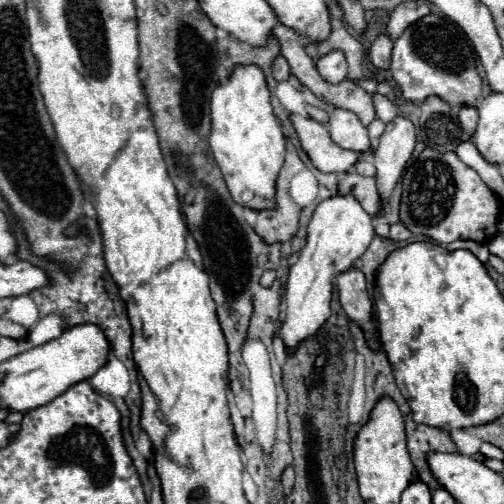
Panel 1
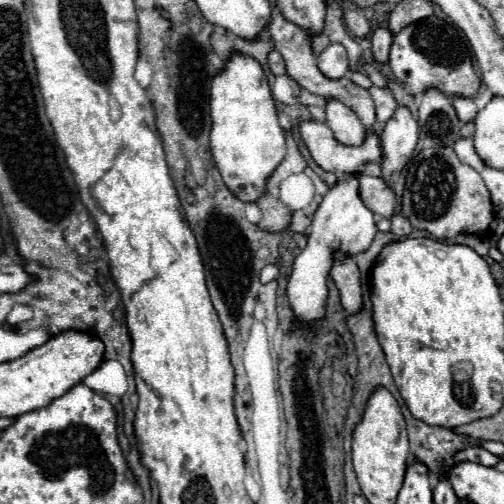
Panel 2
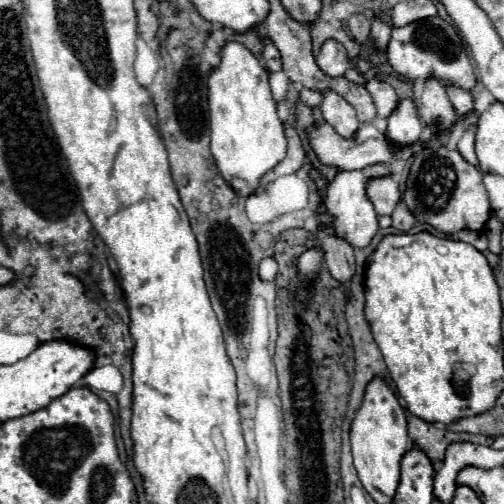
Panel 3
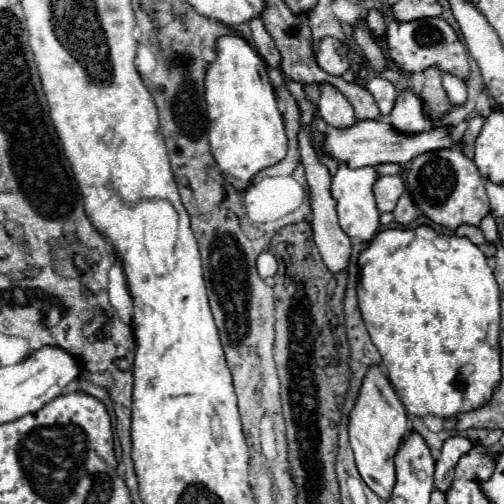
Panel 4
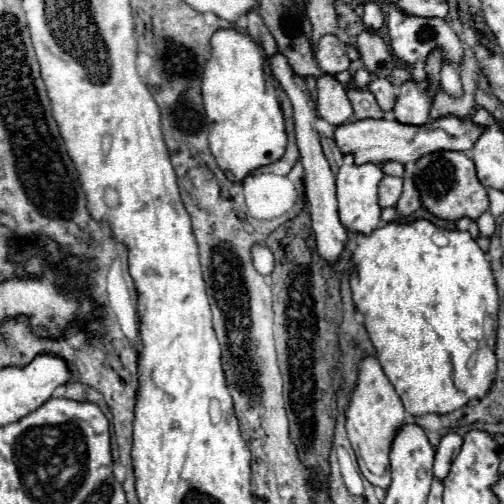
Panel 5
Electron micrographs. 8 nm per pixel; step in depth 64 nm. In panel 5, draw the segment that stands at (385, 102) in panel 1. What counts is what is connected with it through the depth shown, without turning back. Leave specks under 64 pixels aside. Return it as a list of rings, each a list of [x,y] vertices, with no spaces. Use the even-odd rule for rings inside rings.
[[[374,78],[370,84],[368,84],[368,90],[376,96],[380,108],[384,112],[390,112],[394,108],[394,102],[396,102],[396,88],[386,80],[386,78]]]

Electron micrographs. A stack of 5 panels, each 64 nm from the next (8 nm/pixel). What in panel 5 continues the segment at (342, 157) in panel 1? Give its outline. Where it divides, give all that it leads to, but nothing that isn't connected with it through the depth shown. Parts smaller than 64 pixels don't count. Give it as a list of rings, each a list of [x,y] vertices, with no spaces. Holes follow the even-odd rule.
[[[456,116],[438,118],[424,126],[406,126],[396,120],[354,120],[342,126],[336,126],[334,130],[334,142],[342,154],[352,154],[356,164],[382,164],[396,160],[400,164],[416,162],[420,156],[426,156],[428,152],[440,152],[440,150],[470,150],[474,142],[478,140],[478,134],[484,132],[484,128],[472,124],[472,120],[460,120]]]

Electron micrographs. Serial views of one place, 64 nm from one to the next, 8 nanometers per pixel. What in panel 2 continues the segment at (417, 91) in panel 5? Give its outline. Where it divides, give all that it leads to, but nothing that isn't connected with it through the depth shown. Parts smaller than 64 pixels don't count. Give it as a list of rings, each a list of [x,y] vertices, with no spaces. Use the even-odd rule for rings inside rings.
[[[398,108],[394,116],[386,122],[384,132],[380,136],[382,158],[378,164],[382,170],[382,180],[394,184],[398,172],[412,156],[416,142],[418,142],[418,122],[412,118],[408,108]]]

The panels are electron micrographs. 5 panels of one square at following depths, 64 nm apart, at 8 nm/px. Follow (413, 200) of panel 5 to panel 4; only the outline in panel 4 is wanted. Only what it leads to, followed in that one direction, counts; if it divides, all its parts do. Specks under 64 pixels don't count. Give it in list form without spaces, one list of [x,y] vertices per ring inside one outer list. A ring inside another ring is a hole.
[[[404,192],[398,200],[398,206],[394,208],[394,220],[400,224],[400,226],[408,226],[410,222],[414,222],[418,218],[418,208],[414,206],[412,198],[408,192]]]

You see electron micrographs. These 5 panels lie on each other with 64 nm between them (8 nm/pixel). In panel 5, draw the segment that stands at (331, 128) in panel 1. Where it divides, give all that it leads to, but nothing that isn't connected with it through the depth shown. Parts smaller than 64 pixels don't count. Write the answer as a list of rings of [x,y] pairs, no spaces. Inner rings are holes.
[[[330,74],[318,78],[318,116],[330,122],[332,126],[340,126],[352,118],[352,106],[346,96],[344,86]]]

